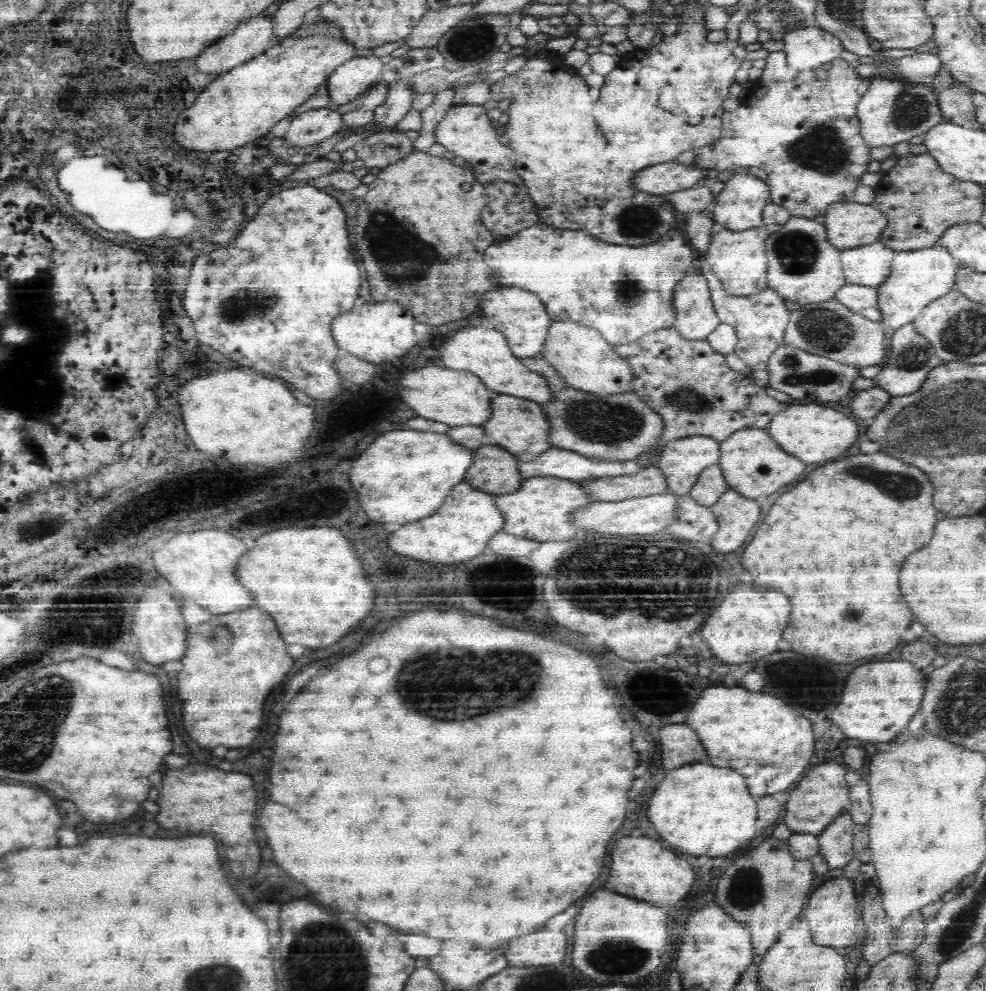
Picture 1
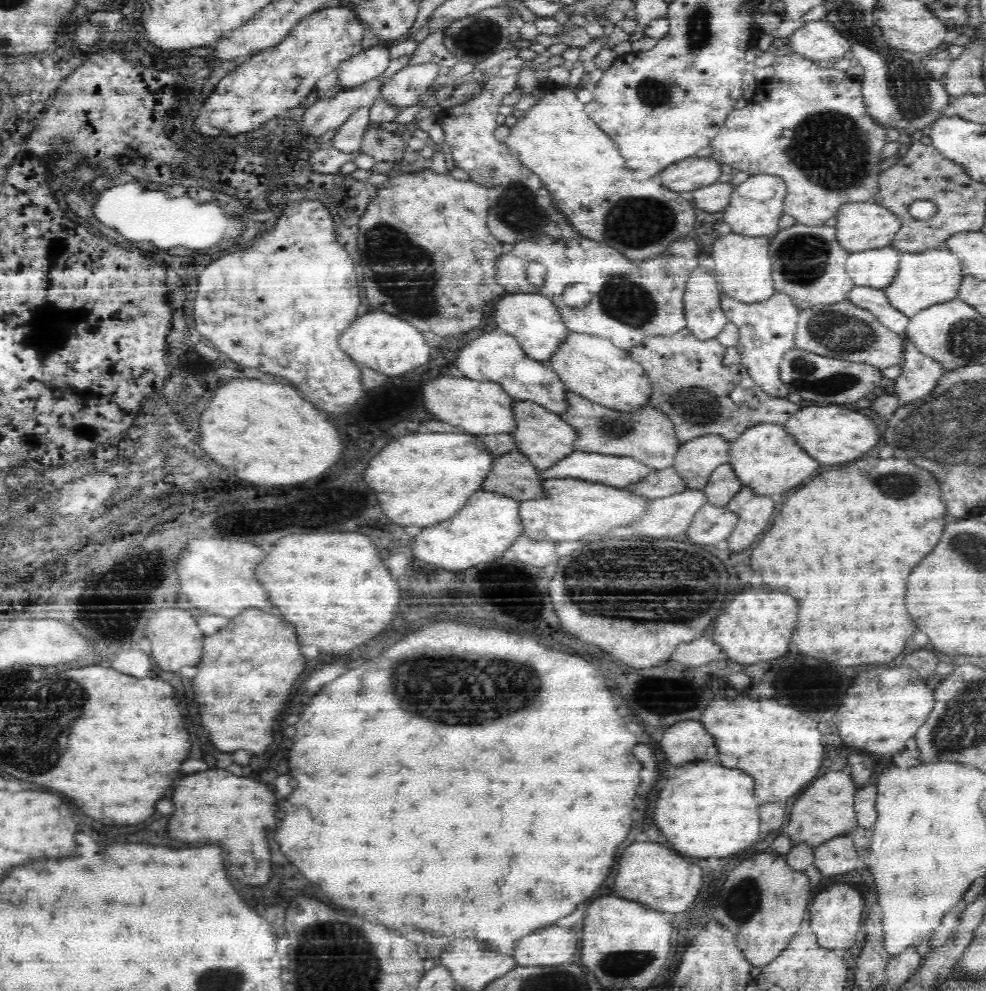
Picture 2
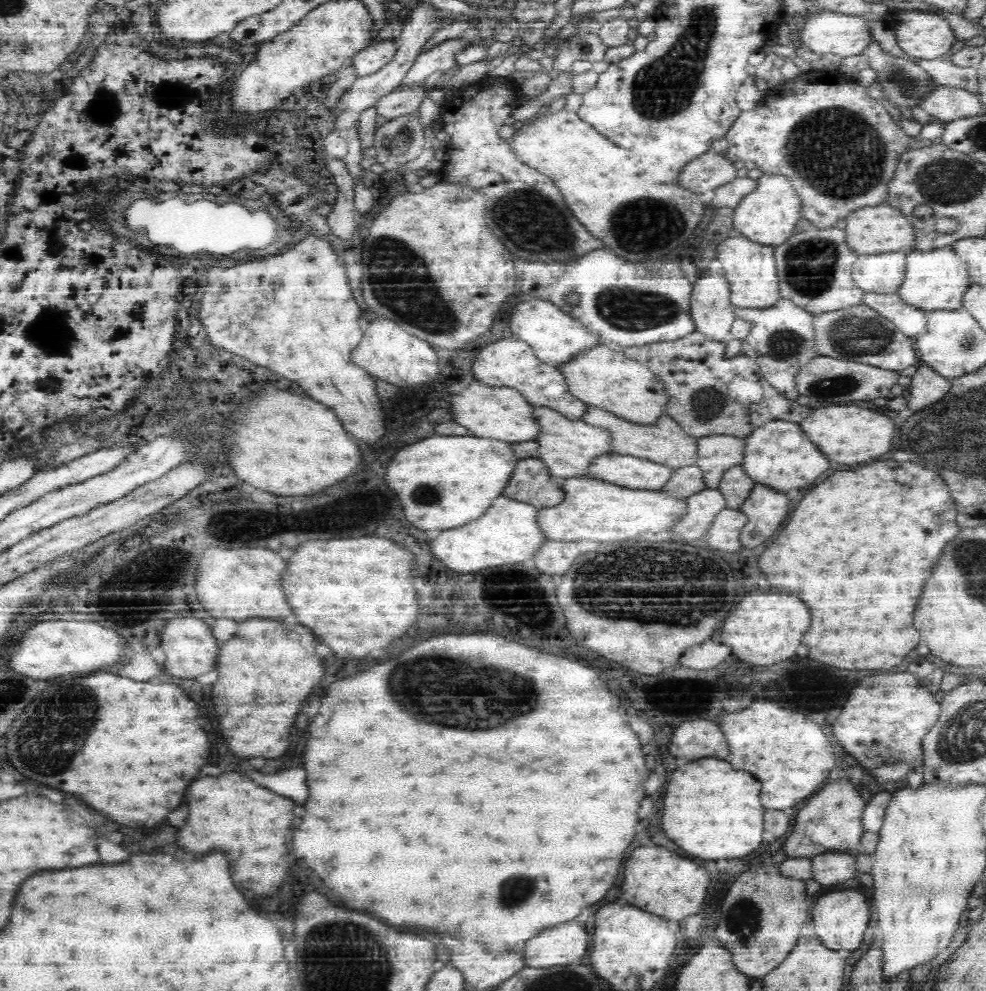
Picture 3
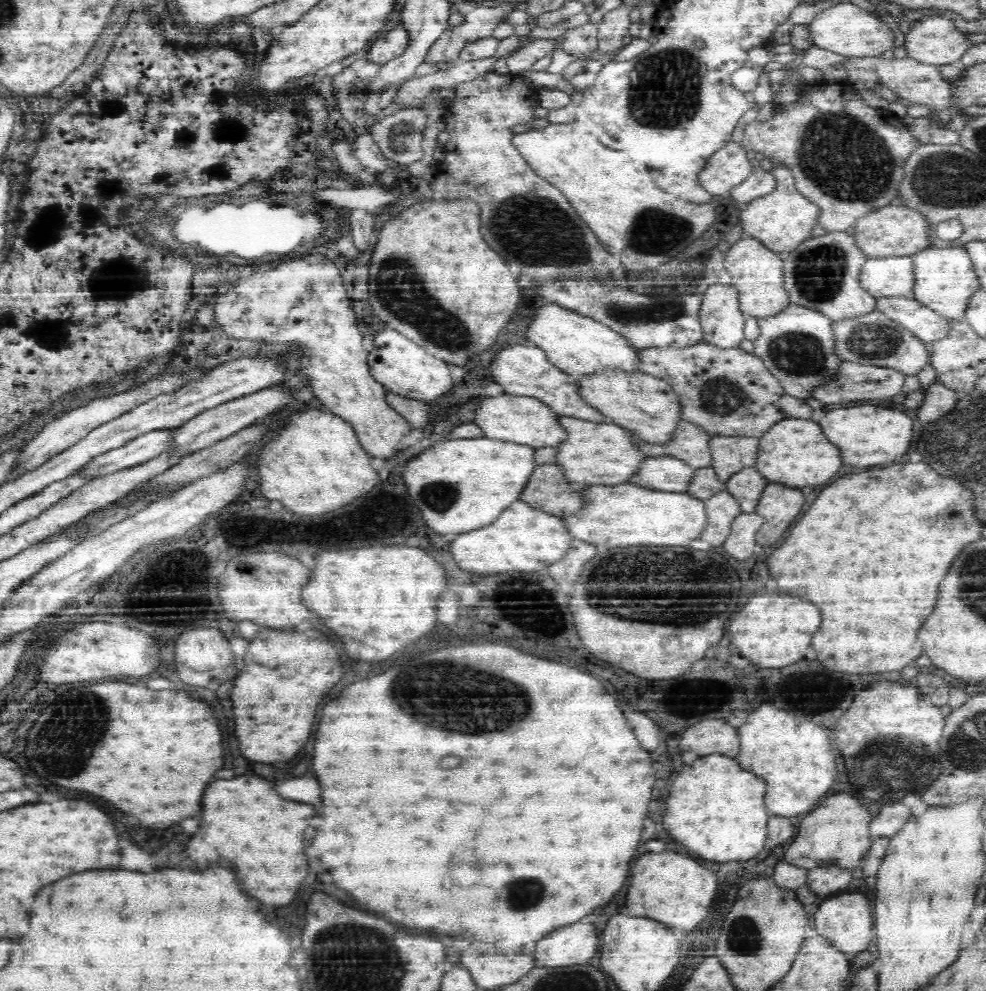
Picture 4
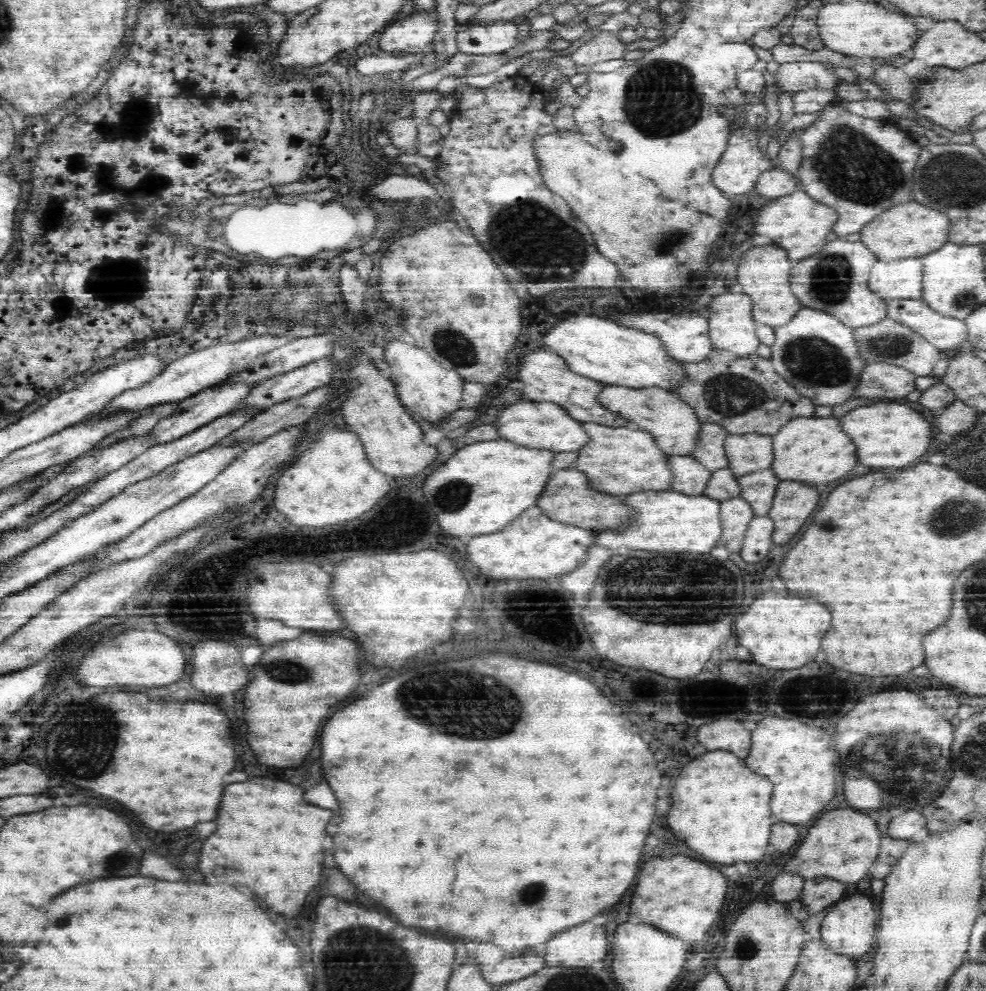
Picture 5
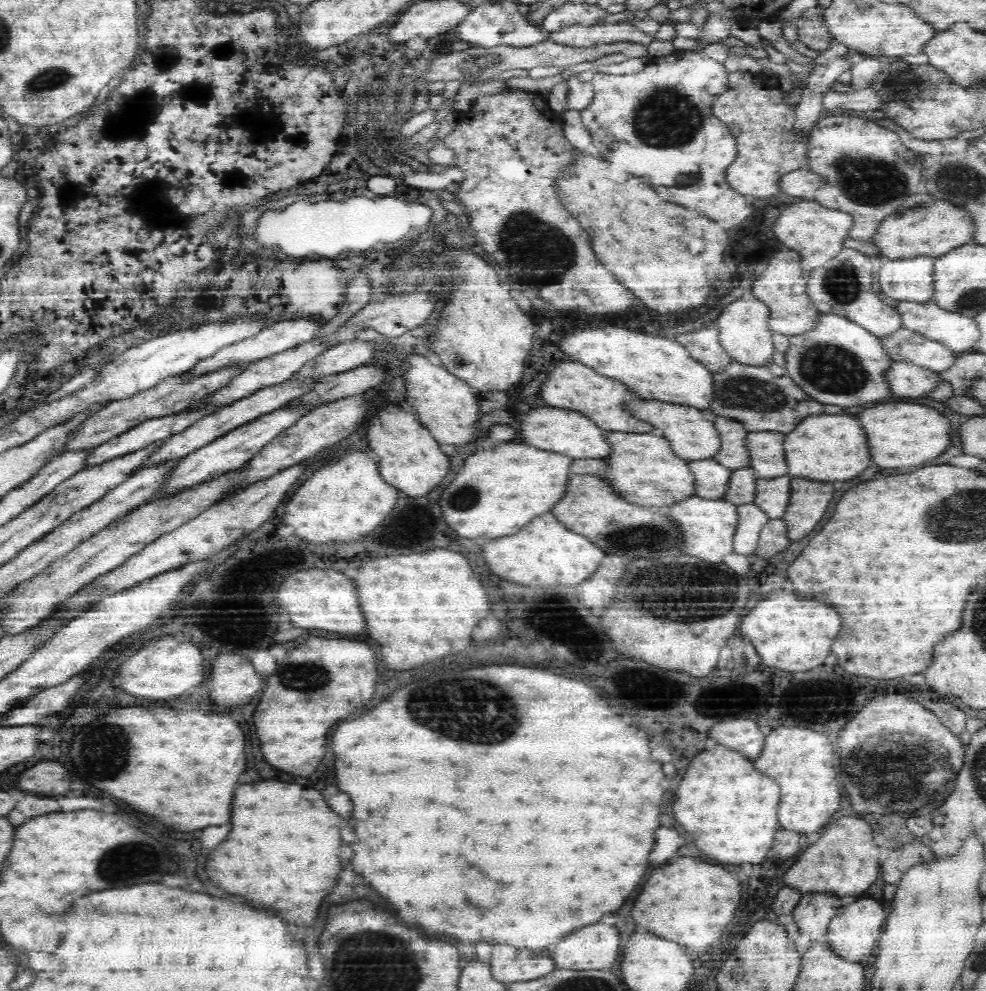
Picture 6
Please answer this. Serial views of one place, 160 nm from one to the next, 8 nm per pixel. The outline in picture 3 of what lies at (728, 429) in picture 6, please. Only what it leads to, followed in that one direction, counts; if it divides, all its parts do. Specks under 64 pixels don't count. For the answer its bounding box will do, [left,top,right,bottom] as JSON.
[580,403,696,469]

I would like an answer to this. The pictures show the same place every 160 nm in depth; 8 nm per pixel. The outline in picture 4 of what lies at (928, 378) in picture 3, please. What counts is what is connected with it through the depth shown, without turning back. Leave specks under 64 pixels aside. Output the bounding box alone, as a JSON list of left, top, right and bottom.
[916,379,960,422]

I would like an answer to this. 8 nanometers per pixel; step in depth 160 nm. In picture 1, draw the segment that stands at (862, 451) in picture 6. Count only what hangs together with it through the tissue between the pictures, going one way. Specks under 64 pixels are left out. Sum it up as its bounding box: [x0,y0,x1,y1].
[717,429,805,501]

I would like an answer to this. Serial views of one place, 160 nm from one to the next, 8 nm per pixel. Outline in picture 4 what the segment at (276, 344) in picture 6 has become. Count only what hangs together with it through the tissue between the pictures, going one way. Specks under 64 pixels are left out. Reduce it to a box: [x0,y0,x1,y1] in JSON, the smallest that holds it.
[2,373,200,483]

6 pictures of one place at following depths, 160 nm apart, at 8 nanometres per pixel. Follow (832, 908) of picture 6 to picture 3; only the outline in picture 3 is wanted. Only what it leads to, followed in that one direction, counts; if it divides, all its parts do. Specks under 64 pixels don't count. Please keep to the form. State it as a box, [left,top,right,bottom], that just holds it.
[811,850,856,887]

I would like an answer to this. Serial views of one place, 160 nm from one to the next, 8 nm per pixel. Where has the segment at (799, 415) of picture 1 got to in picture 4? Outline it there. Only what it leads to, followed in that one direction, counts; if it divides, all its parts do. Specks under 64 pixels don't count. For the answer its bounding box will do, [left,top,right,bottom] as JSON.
[818,406,910,466]

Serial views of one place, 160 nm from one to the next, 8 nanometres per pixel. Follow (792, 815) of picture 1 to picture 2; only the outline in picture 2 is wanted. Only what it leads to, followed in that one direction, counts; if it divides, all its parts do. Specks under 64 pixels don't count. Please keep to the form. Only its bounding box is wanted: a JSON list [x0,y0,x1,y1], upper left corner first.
[784,770,857,848]

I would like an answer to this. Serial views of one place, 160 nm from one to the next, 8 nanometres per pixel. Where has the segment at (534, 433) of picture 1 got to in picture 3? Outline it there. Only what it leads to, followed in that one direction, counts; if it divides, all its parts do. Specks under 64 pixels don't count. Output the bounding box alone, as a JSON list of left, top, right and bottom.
[530,406,610,479]

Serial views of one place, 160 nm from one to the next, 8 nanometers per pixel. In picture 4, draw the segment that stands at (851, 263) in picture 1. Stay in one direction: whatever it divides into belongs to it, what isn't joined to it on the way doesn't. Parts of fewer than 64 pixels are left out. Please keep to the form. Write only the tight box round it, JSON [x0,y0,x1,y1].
[858,255,911,297]

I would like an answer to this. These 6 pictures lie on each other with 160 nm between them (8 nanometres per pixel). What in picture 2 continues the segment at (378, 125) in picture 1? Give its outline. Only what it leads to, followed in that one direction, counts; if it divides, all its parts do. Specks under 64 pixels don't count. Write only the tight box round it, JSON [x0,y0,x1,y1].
[379,65,438,112]

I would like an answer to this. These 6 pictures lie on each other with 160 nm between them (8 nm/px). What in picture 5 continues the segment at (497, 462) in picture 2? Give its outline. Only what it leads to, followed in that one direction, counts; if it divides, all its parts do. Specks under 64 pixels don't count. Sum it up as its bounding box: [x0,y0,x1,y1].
[535,468,632,530]

